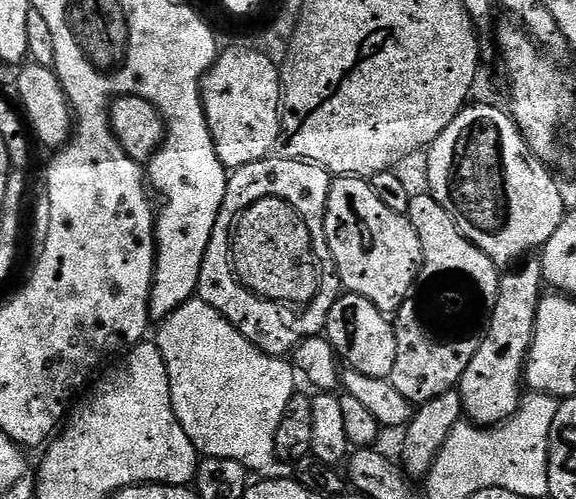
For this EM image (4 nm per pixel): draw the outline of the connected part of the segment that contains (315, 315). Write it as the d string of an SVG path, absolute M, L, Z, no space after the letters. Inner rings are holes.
M271 154L264 160L248 162L248 166L233 169L226 178L226 193L220 206L220 214L216 218L216 226L210 239L213 247L204 250L207 262L218 255L218 268L203 266L200 270L197 299L208 302L212 310L216 310L229 322L252 346L256 346L269 356L289 357L294 347L309 336L321 336L326 331L330 305L340 295L340 281L334 259L326 237L326 207L330 193L332 177L319 164L311 164L308 160L289 160L280 154ZM262 198L280 198L294 208L300 219L308 226L311 235L311 246L318 267L318 295L301 310L297 307L283 304L280 301L266 300L245 288L234 275L231 264L231 233L235 221L242 209L252 206Z

